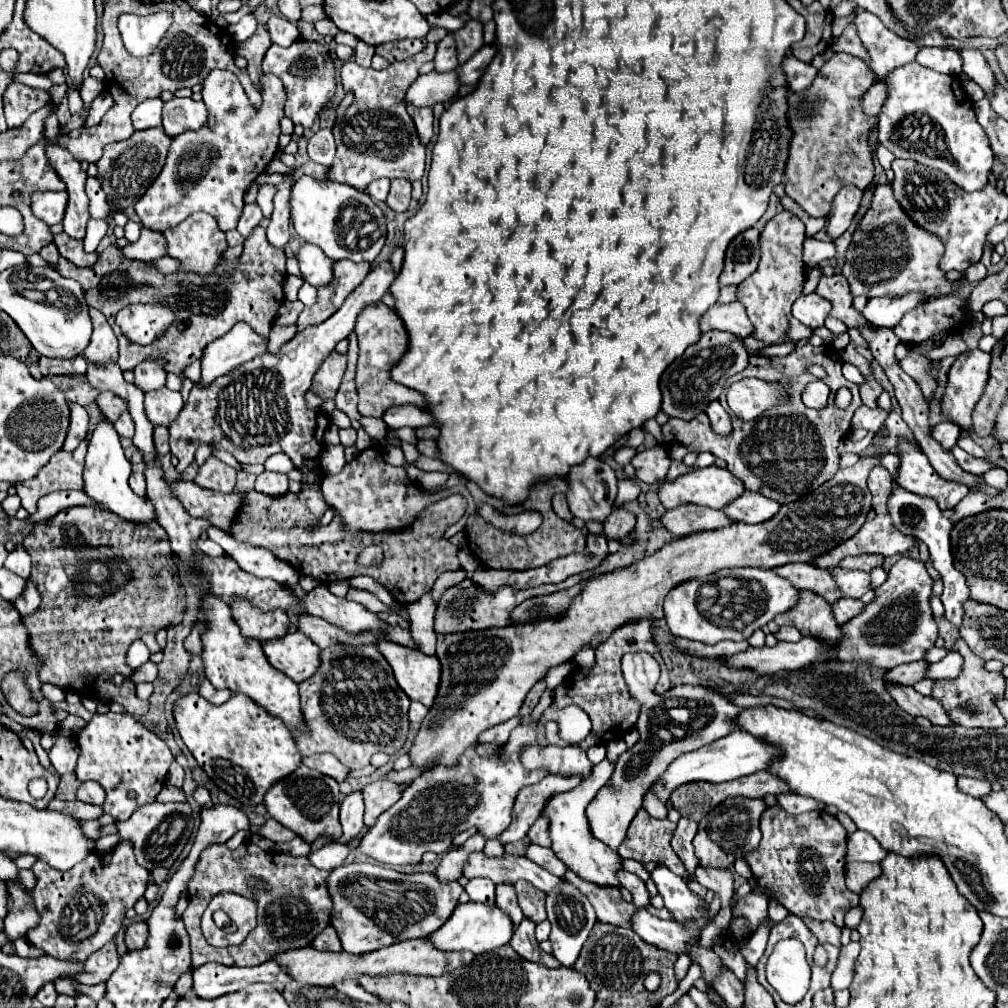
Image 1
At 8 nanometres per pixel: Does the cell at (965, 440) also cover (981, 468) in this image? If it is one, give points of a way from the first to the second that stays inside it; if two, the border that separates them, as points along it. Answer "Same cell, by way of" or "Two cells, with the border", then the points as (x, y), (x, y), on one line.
Two cells, with the border (957, 446), (960, 447), (960, 449), (966, 451), (966, 453), (970, 453), (970, 455), (973, 455), (978, 459), (985, 459), (987, 457), (987, 454)

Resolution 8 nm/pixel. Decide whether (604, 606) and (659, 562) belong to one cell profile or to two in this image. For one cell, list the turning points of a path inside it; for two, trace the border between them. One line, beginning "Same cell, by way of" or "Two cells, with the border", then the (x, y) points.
Same cell, by way of (637, 588)

